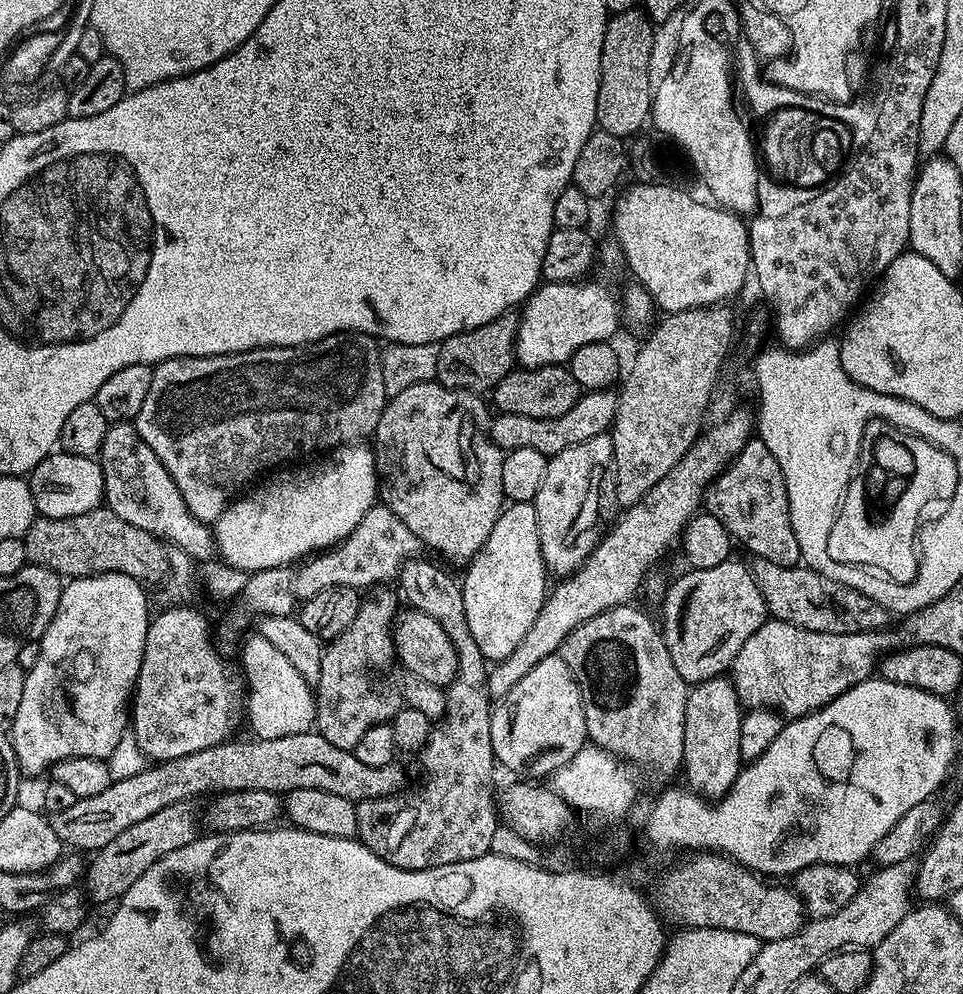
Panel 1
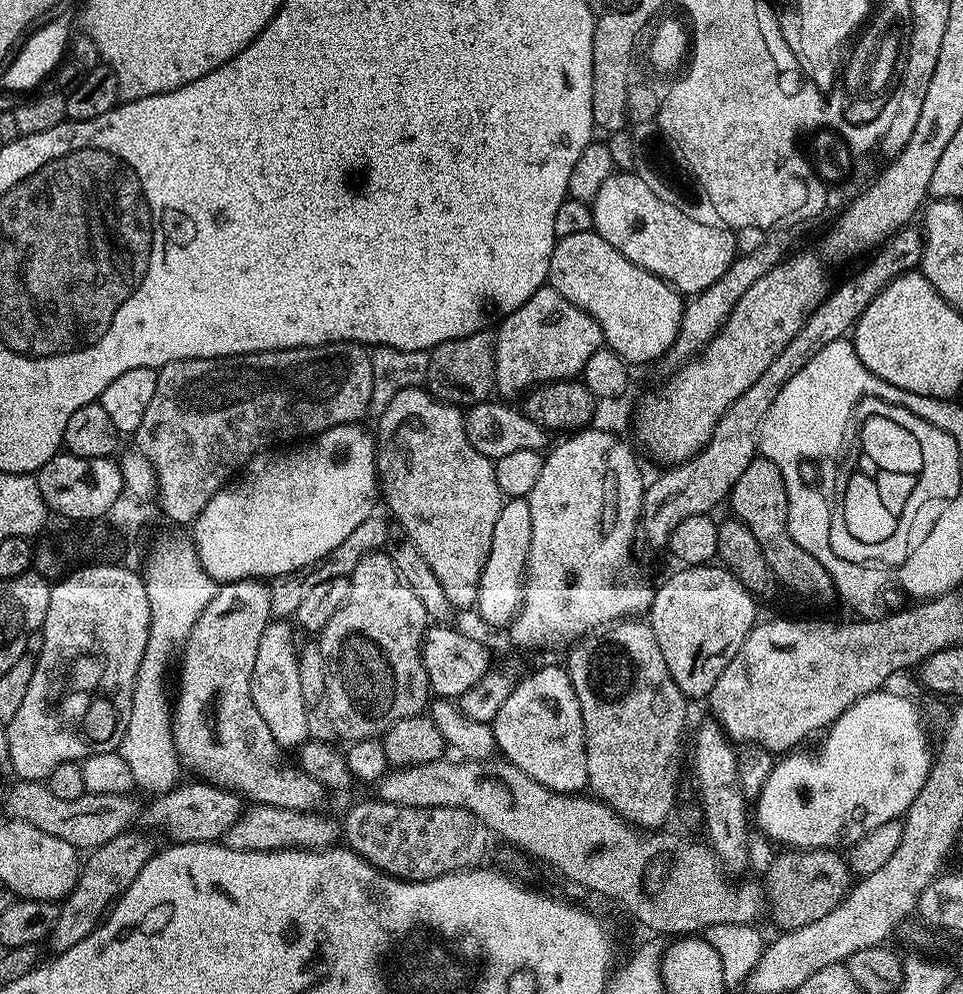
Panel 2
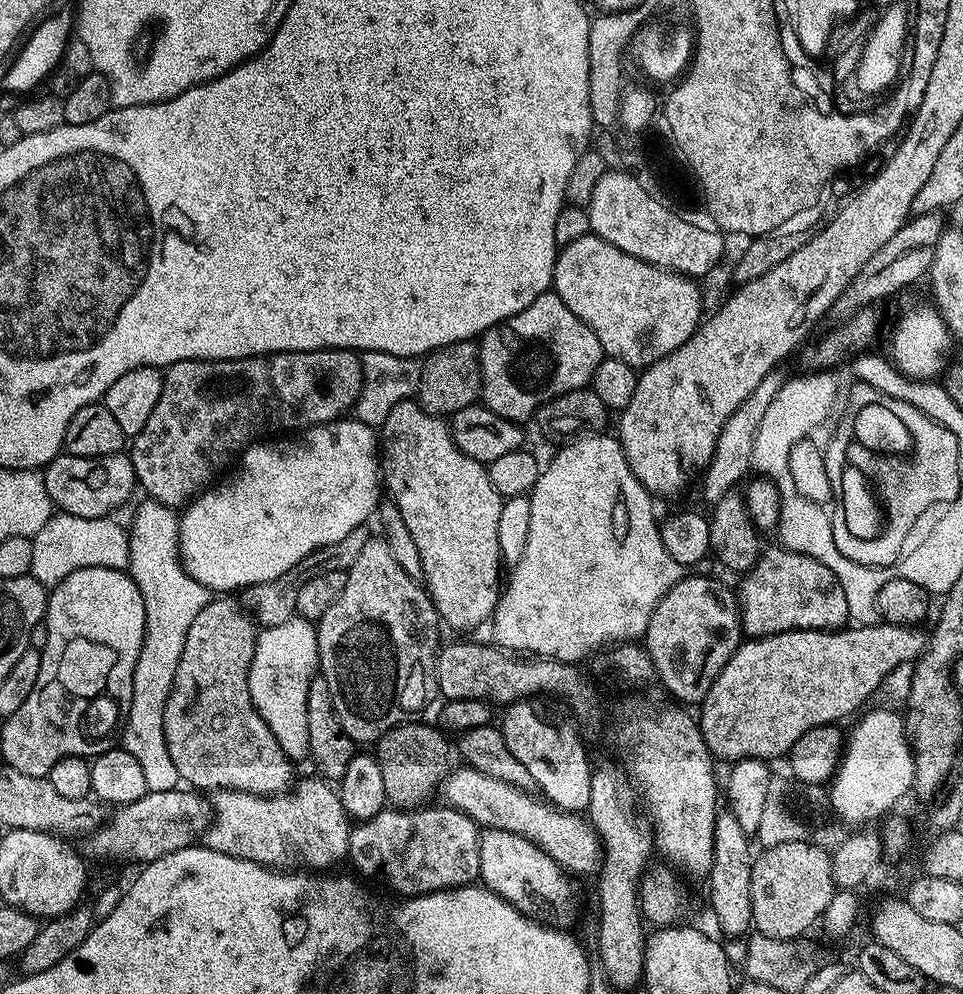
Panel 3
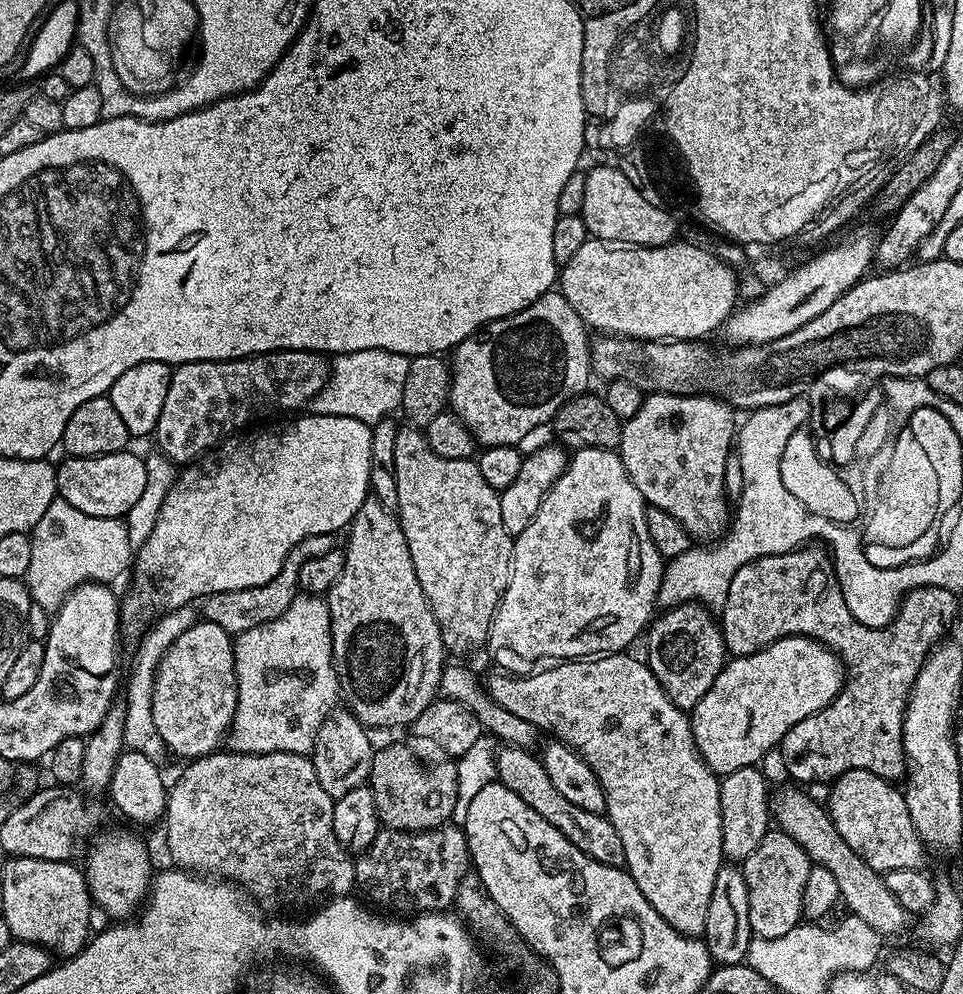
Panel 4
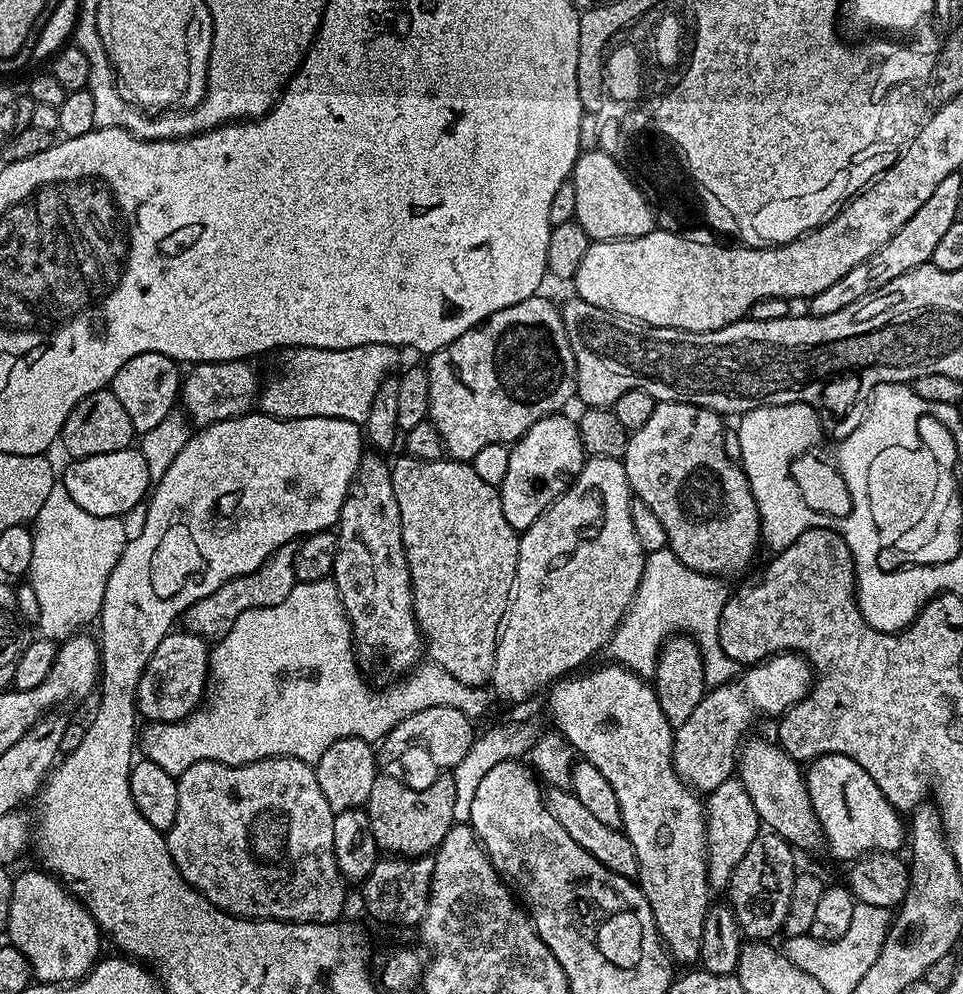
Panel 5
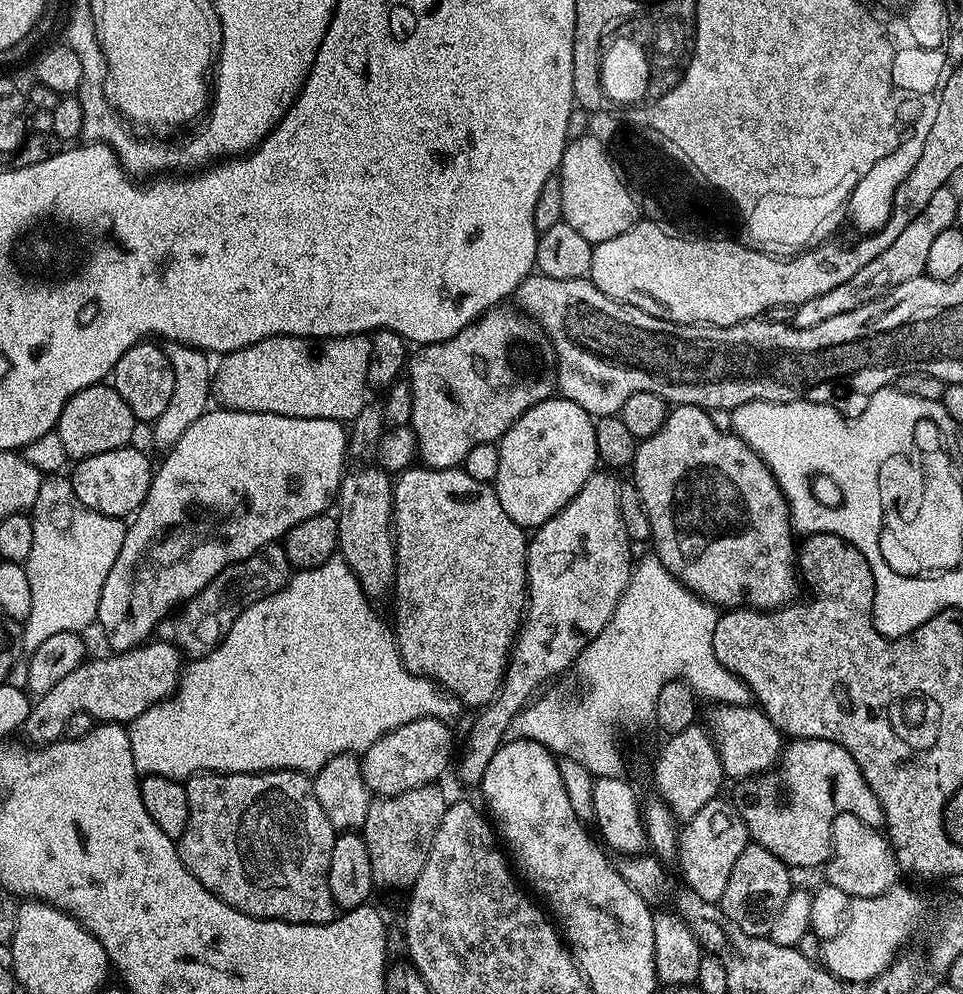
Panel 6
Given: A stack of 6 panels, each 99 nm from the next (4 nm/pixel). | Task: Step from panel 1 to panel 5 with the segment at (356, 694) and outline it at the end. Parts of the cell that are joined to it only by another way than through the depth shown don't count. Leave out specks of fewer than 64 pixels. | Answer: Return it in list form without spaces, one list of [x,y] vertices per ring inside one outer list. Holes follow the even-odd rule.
[[[365,451],[360,457],[346,502],[343,503],[336,523],[338,554],[332,567],[332,579],[338,586],[344,612],[351,624],[353,651],[363,671],[376,672],[388,678],[398,678],[411,671],[423,655],[423,636],[413,614],[412,584],[409,582],[409,566],[405,560],[402,542],[401,515],[394,495],[391,467],[383,455]]]

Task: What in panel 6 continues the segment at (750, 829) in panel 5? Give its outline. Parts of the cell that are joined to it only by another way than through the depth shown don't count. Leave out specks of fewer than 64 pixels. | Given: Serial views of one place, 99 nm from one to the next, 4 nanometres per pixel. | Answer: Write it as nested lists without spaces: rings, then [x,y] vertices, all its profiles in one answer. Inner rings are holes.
[[[717,798],[706,802],[694,818],[690,818],[679,829],[678,861],[680,872],[684,875],[683,883],[698,898],[706,898],[706,902],[719,904],[722,894],[726,894],[726,882],[730,882],[730,870],[734,870],[734,862],[738,862],[738,854],[746,850],[750,843],[748,827],[731,799]]]

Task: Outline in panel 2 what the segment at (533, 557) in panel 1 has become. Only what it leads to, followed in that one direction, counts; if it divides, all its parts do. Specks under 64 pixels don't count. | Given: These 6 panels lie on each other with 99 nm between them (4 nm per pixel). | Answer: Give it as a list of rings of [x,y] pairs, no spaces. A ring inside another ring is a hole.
[[[509,499],[498,514],[498,523],[494,526],[494,542],[486,558],[478,598],[474,605],[475,611],[480,611],[481,618],[496,628],[510,625],[524,600],[524,569],[528,567],[531,529],[532,519],[527,499]]]

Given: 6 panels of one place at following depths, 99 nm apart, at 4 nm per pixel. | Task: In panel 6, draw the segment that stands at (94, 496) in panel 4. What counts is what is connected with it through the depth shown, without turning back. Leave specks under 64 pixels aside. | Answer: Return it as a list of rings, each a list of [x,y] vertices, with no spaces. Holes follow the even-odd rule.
[[[136,446],[119,448],[118,450],[106,450],[106,454],[94,454],[94,458],[75,461],[70,479],[74,486],[74,494],[78,494],[78,502],[90,510],[98,510],[98,514],[106,514],[117,518],[131,517],[142,506],[146,494],[150,490],[150,482],[154,471],[154,464],[148,461],[144,452],[139,452]]]

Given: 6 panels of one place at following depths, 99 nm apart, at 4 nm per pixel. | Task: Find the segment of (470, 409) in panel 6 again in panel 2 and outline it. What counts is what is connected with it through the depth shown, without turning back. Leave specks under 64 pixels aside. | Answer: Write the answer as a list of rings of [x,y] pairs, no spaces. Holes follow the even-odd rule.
[[[547,286],[537,290],[518,310],[503,317],[495,329],[496,337],[496,386],[501,397],[523,397],[542,384],[553,380],[570,380],[584,371],[590,356],[604,344],[604,335],[590,318],[574,302],[562,298],[553,288]]]

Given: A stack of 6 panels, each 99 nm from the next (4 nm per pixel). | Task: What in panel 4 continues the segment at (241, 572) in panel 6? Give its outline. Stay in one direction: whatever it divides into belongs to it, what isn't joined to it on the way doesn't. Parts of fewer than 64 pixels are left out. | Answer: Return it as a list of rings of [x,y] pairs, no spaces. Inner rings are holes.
[[[335,535],[311,536],[298,542],[298,546],[294,546],[294,550],[290,550],[282,570],[278,570],[278,574],[274,574],[274,578],[270,578],[270,582],[246,590],[226,590],[207,597],[202,604],[204,607],[204,612],[202,608],[203,619],[214,622],[214,626],[222,626],[222,630],[239,634],[254,626],[274,622],[274,618],[282,618],[282,614],[286,614],[286,610],[290,610],[290,602],[294,602],[294,598],[298,594],[300,587],[298,570],[302,570],[302,562],[306,562],[312,556],[326,554],[326,550],[337,548],[338,540],[336,539]]]

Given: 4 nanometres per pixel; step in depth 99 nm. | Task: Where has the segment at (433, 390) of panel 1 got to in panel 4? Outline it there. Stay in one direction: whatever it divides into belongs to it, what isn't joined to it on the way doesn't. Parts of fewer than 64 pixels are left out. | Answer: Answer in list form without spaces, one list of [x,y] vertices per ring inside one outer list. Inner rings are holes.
[[[404,426],[399,429],[394,438],[394,478],[398,482],[398,506],[396,512],[405,534],[406,544],[409,546],[410,556],[413,559],[414,570],[417,572],[418,581],[421,582],[422,590],[432,607],[434,617],[441,627],[442,642],[449,653],[472,652],[479,644],[483,645],[488,639],[491,630],[492,619],[495,617],[496,608],[500,605],[500,599],[508,585],[508,579],[512,573],[512,545],[514,538],[502,526],[502,506],[500,505],[500,493],[496,492],[486,478],[482,478],[482,470],[475,459],[455,460],[454,458],[438,458],[434,450],[428,444],[423,431],[415,426]]]

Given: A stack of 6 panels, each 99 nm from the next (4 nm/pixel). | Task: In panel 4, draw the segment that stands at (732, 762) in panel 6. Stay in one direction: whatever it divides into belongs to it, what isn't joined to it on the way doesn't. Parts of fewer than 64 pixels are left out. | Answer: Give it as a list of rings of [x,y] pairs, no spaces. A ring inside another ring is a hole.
[[[784,788],[777,796],[775,793],[771,797],[770,812],[774,817],[775,827],[794,838],[794,842],[798,842],[798,846],[806,850],[813,865],[830,870],[838,884],[839,899],[848,907],[847,911],[851,915],[862,918],[862,922],[866,922],[866,926],[873,928],[882,938],[898,935],[910,920],[910,914],[904,909],[902,902],[898,902],[898,898],[890,894],[883,875],[875,872],[866,861],[858,858],[858,854],[854,854],[854,850],[850,850],[850,846],[846,846],[831,815],[821,805],[820,809],[806,793],[799,792],[804,790],[796,788]]]

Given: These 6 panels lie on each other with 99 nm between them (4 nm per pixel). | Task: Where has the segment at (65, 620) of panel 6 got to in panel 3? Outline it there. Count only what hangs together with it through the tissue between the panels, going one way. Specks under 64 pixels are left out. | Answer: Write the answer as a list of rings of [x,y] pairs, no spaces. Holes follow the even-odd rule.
[[[69,512],[53,514],[31,537],[34,546],[34,562],[31,575],[45,586],[60,584],[74,570],[83,568],[118,568],[128,567],[128,533],[125,525],[120,525],[116,518],[99,516],[98,518],[78,518]]]

